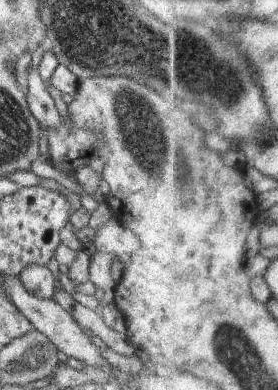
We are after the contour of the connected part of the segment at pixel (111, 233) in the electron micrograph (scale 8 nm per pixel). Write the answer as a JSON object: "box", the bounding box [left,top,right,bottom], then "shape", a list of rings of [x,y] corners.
{"box":[92,217,141,256],"shape":[[[112,217],[95,231],[92,244],[96,251],[111,253],[114,256],[130,255],[141,246],[139,239],[128,228]]]}

